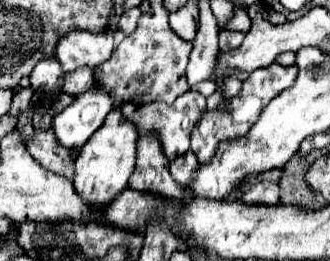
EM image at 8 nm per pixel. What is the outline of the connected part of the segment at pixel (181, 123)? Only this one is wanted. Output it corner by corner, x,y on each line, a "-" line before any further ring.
187,90
173,104
152,102
139,106
129,120
139,128
141,136
151,131
157,132
160,135
163,150
189,150
189,138
191,138
193,126
201,120
203,114
205,114
205,98
197,90

